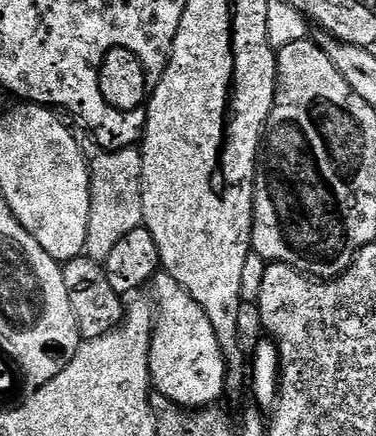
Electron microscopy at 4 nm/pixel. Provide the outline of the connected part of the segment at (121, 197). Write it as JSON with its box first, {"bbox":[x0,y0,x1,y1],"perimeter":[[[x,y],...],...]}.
{"bbox":[85,148,143,263],"perimeter":[[[137,148],[119,149],[105,154],[106,161],[93,162],[90,174],[90,210],[85,256],[99,263],[108,259],[116,243],[132,231],[143,228],[142,223],[142,155]]]}

